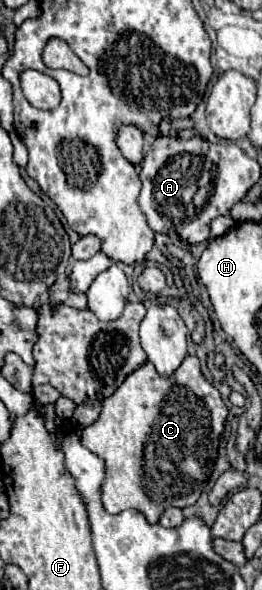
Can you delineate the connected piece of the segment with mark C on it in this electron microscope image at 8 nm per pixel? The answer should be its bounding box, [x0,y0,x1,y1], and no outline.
[81,356,229,524]

